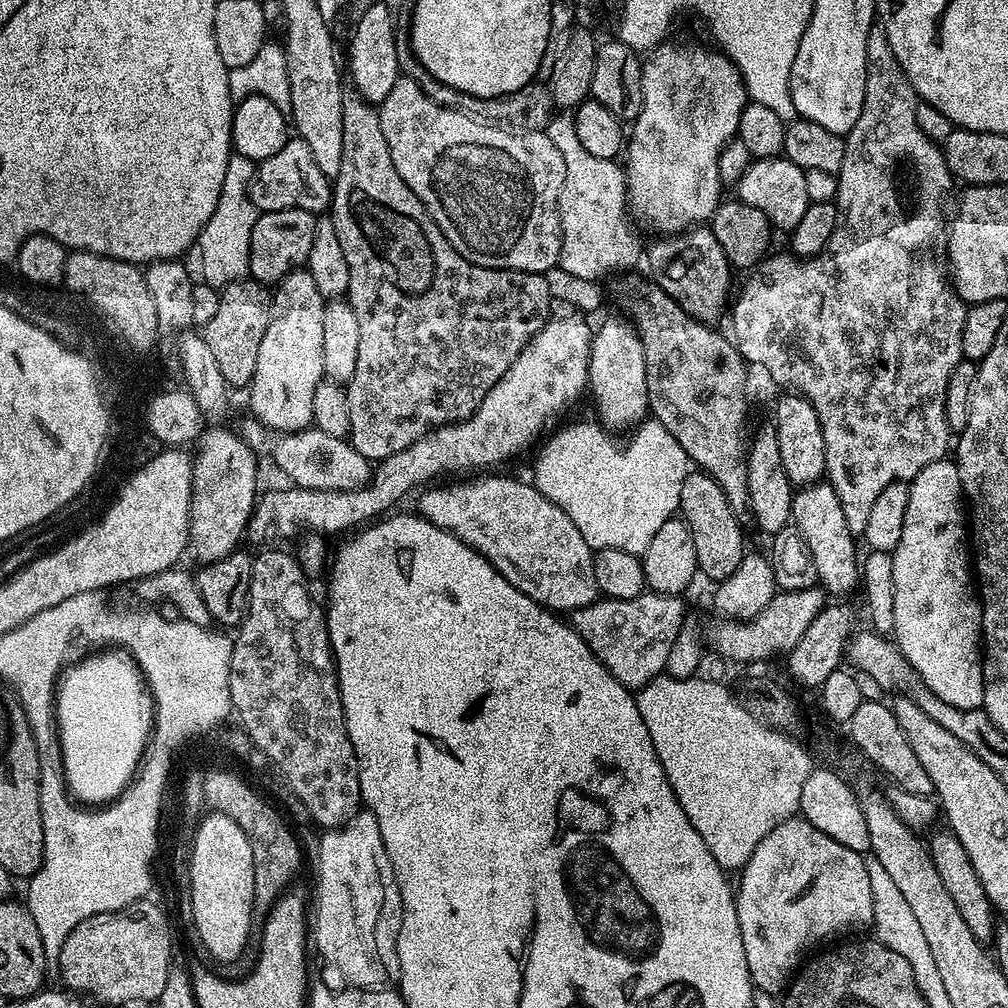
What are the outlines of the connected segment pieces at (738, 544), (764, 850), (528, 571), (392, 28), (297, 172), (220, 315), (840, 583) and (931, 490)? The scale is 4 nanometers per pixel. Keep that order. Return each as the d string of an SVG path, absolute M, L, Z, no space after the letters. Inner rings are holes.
M703 470L689 471L682 482L679 511L694 538L697 569L703 575L705 572L712 582L730 578L730 574L738 570L746 551L744 532L740 529L741 517L732 509L728 496L712 474Z
M793 814L774 825L762 842L754 846L750 858L739 869L738 876L740 888L738 884L734 892L738 926L742 930L742 946L746 950L746 964L752 975L752 983L761 992L783 993L801 963L800 955L807 948L815 949L847 928L872 923L874 900L870 894L870 874L866 874L865 857L850 850L850 846L842 846L842 842L836 842L830 838L830 834L818 830L818 826L804 819L803 815Z
M484 474L481 480L464 480L461 484L448 484L445 488L425 487L419 493L420 501L415 511L434 526L453 532L462 543L486 557L514 587L522 590L522 594L545 608L560 610L565 604L568 610L575 610L596 603L598 589L592 565L594 549L588 545L586 538L582 538L582 534L578 534L578 526L574 526L568 515L554 506L554 502L550 502L550 498L543 496L527 479L492 475L496 474ZM552 560L572 560L572 568L568 568L568 564L564 564L564 568L556 568Z
M372 4L357 18L356 29L348 40L347 79L348 76L352 79L352 84L356 87L355 95L373 106L379 106L384 101L396 79L401 77L402 69L396 49L397 35L393 9L388 9L384 4Z
M290 138L276 154L259 161L250 191L261 213L301 208L313 214L324 214L329 211L333 187L333 181L322 172L322 166L318 166L310 146L306 146L304 140Z
M245 278L219 289L220 301L214 318L202 326L202 335L228 386L251 385L254 366L258 362L258 346L266 334L270 311L270 292L257 280Z
M817 482L814 484L810 484L804 487L801 487L799 491L795 493L792 497L792 520L794 521L795 527L800 529L800 533L802 534L802 538L806 538L806 546L810 546L810 554L814 558L814 570L816 571L816 579L822 585L825 593L831 594L832 592L836 595L836 598L844 598L840 596L844 596L847 592L852 592L855 590L857 591L858 585L861 583L862 580L862 568L861 565L858 563L858 556L856 560L856 540L857 537L854 533L850 530L850 526L846 522L846 514L842 510L842 502L838 498L838 494L835 490L833 490L832 485L827 482Z
M951 459L934 460L913 477L907 485L908 501L906 502L905 516L902 518L902 534L898 538L896 547L892 549L892 582L894 584L894 622L891 635L896 636L895 647L910 662L913 673L919 683L927 686L941 704L949 709L960 708L961 713L979 709L984 702L984 661L982 659L982 629L980 627L980 597L977 585L974 583L974 568L970 563L970 528L966 523L966 497L964 487L960 484L960 475L955 463Z

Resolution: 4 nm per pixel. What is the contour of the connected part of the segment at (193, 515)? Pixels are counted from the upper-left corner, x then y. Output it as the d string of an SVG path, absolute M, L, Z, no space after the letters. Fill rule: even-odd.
M216 426L203 429L198 438L199 454L193 459L192 468L192 502L189 512L189 543L191 551L200 558L200 562L207 564L223 560L241 545L243 534L247 533L254 507L258 499L258 466L253 448L238 432L234 433L226 428Z

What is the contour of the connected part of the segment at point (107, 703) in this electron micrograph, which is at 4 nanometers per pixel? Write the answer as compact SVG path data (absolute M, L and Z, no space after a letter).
M124 648L98 652L63 671L54 697L65 785L77 801L90 806L111 803L129 785L155 717L155 701L132 654Z

